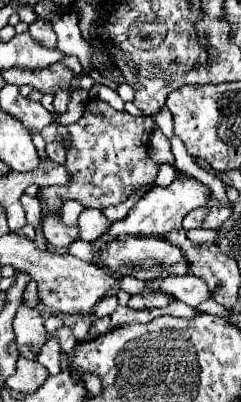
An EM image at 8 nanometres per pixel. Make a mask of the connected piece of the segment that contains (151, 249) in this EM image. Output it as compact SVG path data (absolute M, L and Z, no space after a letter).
M119 235L117 239L109 241L99 251L99 261L105 269L113 271L115 275L129 275L143 281L151 279L163 279L167 275L187 275L189 267L185 267L185 261L181 259L181 251L173 247L167 239L161 237L139 237L139 235Z

